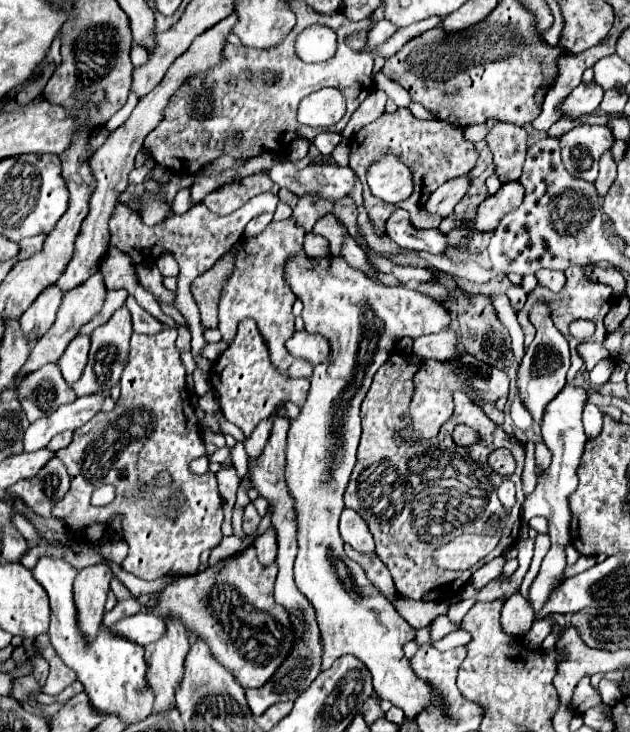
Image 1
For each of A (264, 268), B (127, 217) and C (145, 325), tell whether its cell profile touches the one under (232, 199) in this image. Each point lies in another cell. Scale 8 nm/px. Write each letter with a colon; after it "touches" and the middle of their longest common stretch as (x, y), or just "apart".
A: apart
B: touches (238, 207)
C: apart

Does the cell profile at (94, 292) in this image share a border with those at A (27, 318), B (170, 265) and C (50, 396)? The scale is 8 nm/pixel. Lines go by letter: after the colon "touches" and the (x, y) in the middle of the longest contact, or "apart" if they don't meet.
A: touches (55, 314)
B: apart
C: touches (37, 369)

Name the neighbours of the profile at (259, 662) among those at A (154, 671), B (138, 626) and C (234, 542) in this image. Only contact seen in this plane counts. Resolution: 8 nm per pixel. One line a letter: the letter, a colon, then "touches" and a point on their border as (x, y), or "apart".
A: touches (180, 624)
B: touches (153, 614)
C: touches (228, 557)

